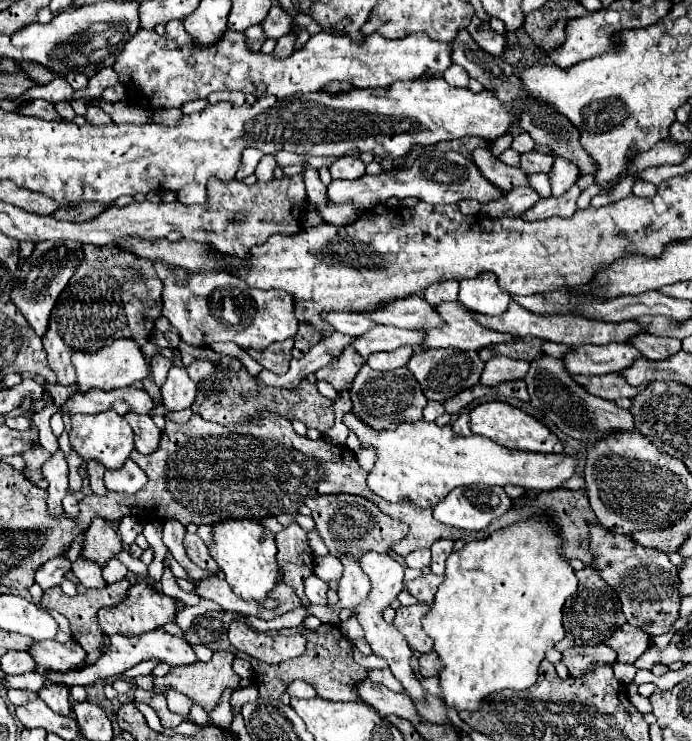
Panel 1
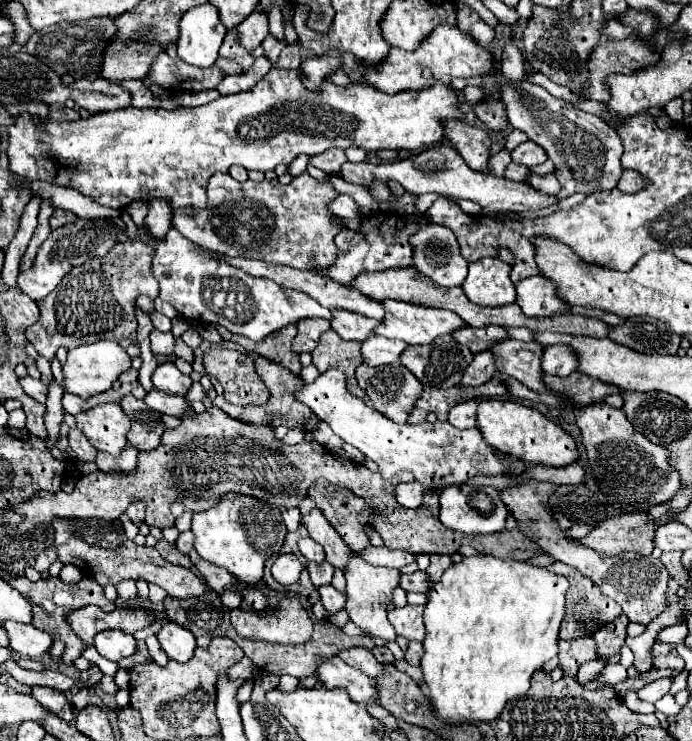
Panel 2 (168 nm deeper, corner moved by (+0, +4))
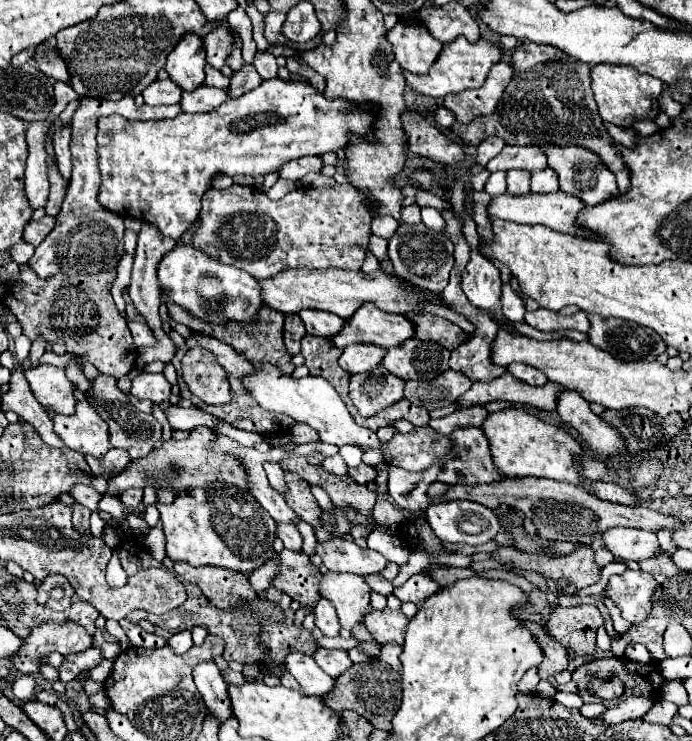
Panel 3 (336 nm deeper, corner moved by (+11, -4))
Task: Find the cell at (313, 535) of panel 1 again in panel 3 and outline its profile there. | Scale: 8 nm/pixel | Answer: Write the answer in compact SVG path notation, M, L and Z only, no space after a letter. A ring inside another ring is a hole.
M266 461L263 467L272 487L280 493L280 495L284 495L287 491L287 487L284 482L284 471L278 462Z

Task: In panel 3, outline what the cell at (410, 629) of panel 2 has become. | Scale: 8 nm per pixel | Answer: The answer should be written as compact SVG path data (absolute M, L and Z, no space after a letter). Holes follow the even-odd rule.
M382 609L382 611L370 611L364 617L364 627L370 631L374 641L378 641L380 645L390 643L390 641L404 645L408 621L410 619L402 611Z

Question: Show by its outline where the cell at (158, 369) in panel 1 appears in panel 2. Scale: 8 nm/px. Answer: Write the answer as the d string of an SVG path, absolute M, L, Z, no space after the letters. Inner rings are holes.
M157 329L151 331L151 351L155 351L157 355L173 355L175 349L175 337L173 333L161 333Z

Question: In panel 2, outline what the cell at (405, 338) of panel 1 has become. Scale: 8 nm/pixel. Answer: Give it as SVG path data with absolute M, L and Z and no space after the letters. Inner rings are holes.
M333 311L333 315L335 319L331 319L331 327L339 333L341 339L347 341L363 343L375 335L375 329L379 327L379 321L367 319L365 315L351 315L349 311Z

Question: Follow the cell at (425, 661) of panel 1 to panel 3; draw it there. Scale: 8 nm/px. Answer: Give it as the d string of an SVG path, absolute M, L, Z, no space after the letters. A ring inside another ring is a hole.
M386 643L386 645L382 645L378 659L386 661L394 669L400 669L400 659L398 659L400 653L402 653L402 645L398 645L398 643Z

